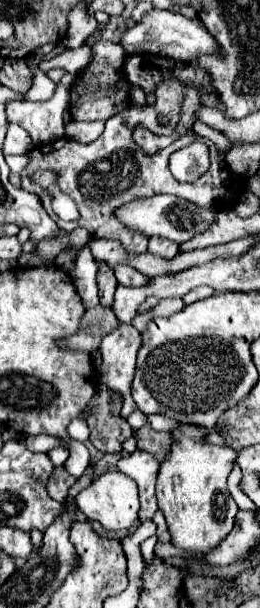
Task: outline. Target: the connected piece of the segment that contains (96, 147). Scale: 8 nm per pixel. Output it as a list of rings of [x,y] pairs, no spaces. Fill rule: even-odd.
[[[169,77],[169,79],[163,79],[157,83],[157,103],[155,103],[157,107],[139,109],[139,107],[131,105],[125,113],[119,113],[105,123],[105,131],[101,133],[101,137],[97,141],[93,141],[89,145],[81,145],[77,141],[61,137],[61,139],[55,139],[51,143],[45,143],[41,147],[33,147],[29,153],[29,165],[21,171],[21,187],[29,193],[35,193],[41,199],[45,211],[61,229],[73,231],[75,225],[81,225],[89,231],[89,235],[93,239],[103,239],[103,237],[105,239],[119,239],[123,243],[123,247],[133,251],[133,253],[147,251],[147,237],[143,233],[135,233],[135,231],[129,231],[127,227],[121,227],[119,219],[115,217],[115,211],[121,205],[135,201],[135,199],[153,197],[157,193],[169,193],[169,195],[183,197],[191,203],[197,203],[197,207],[209,207],[209,203],[231,203],[235,199],[237,191],[241,189],[241,185],[231,185],[239,177],[235,177],[235,173],[231,173],[229,167],[219,159],[217,147],[211,141],[207,143],[211,165],[195,183],[179,183],[171,175],[169,155],[173,151],[179,151],[181,147],[187,147],[189,143],[199,141],[199,135],[189,133],[153,157],[143,155],[143,151],[135,145],[135,141],[133,141],[133,129],[135,127],[145,127],[155,135],[171,135],[173,129],[177,127],[179,117],[181,117],[183,97],[185,97],[185,85],[177,77]],[[157,113],[167,115],[171,119],[171,125],[161,127],[157,123]],[[35,169],[57,169],[59,171],[59,185],[77,203],[77,209],[81,213],[79,221],[65,223],[53,213],[51,197],[43,189],[39,189],[35,183],[31,183],[31,179],[29,179],[29,175]]]

